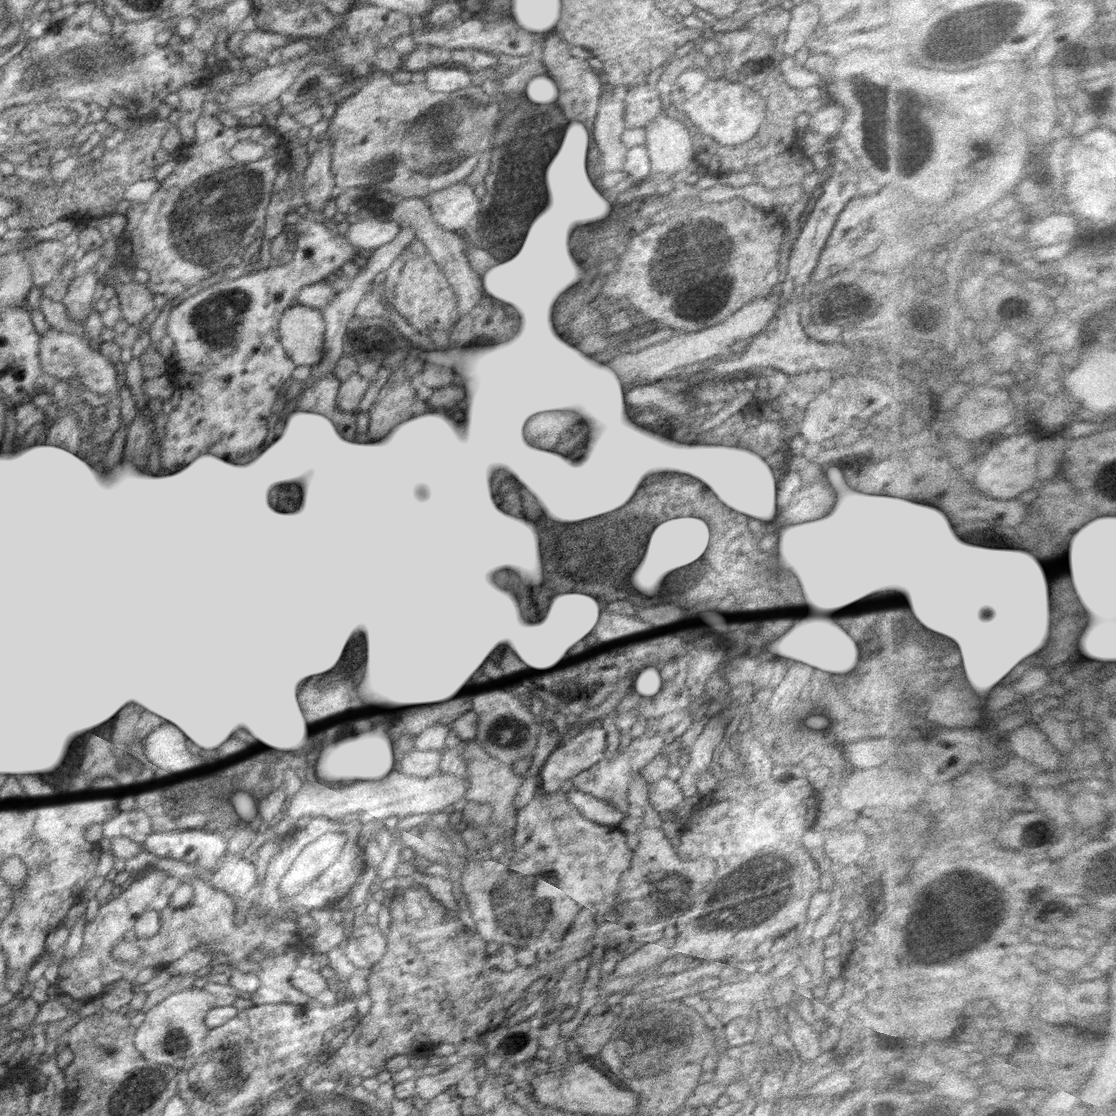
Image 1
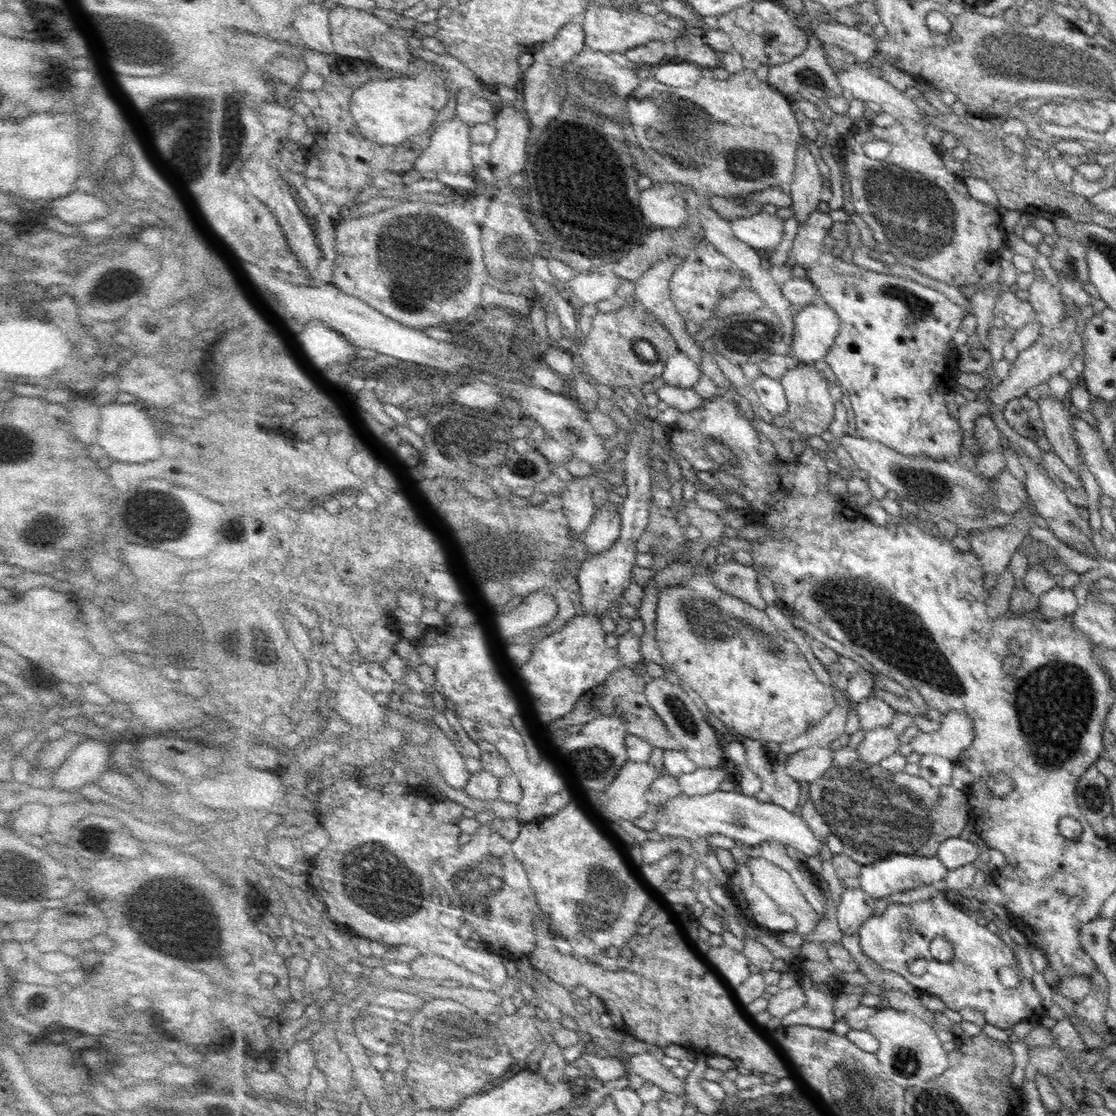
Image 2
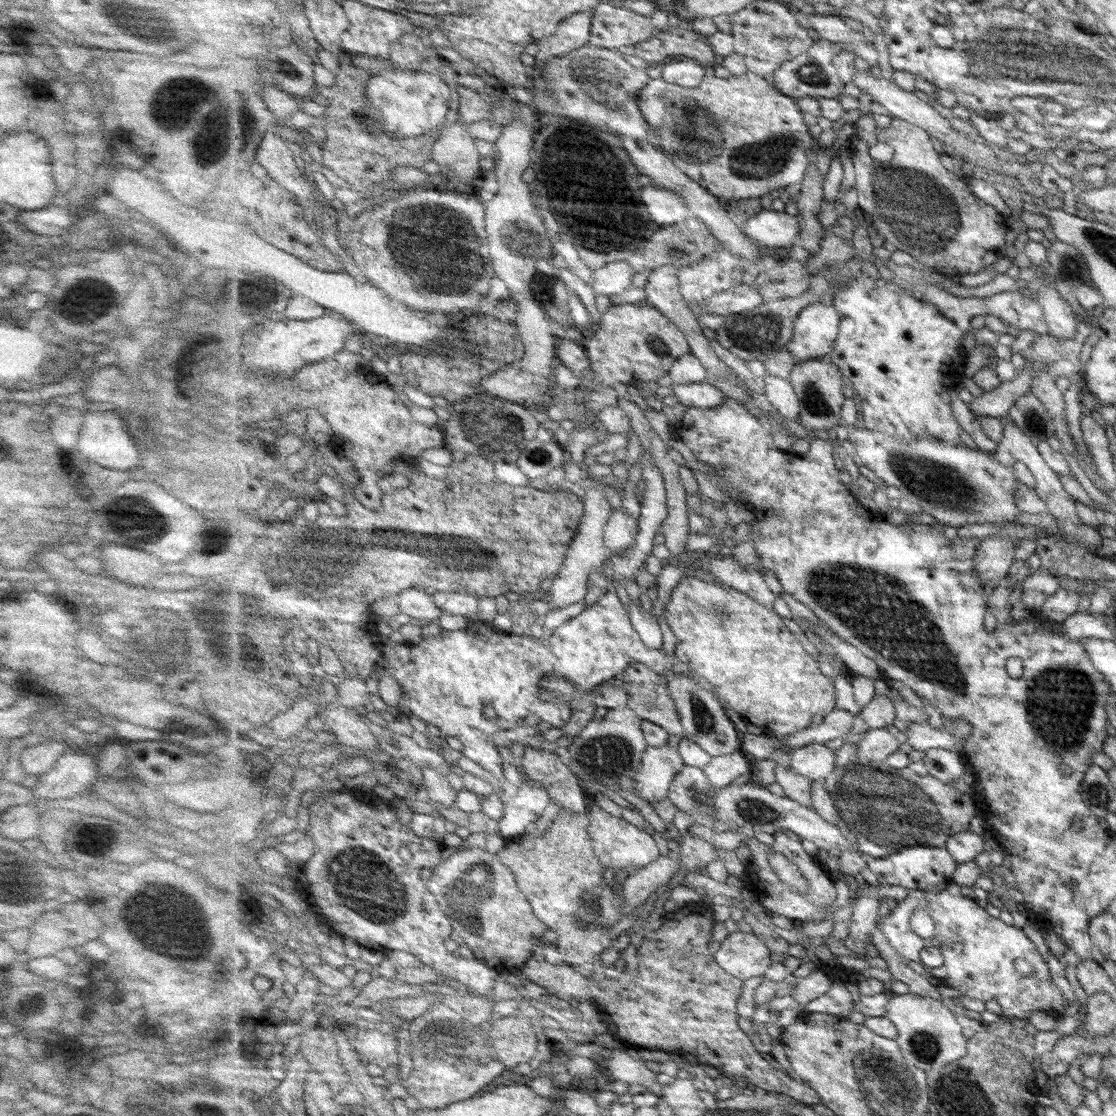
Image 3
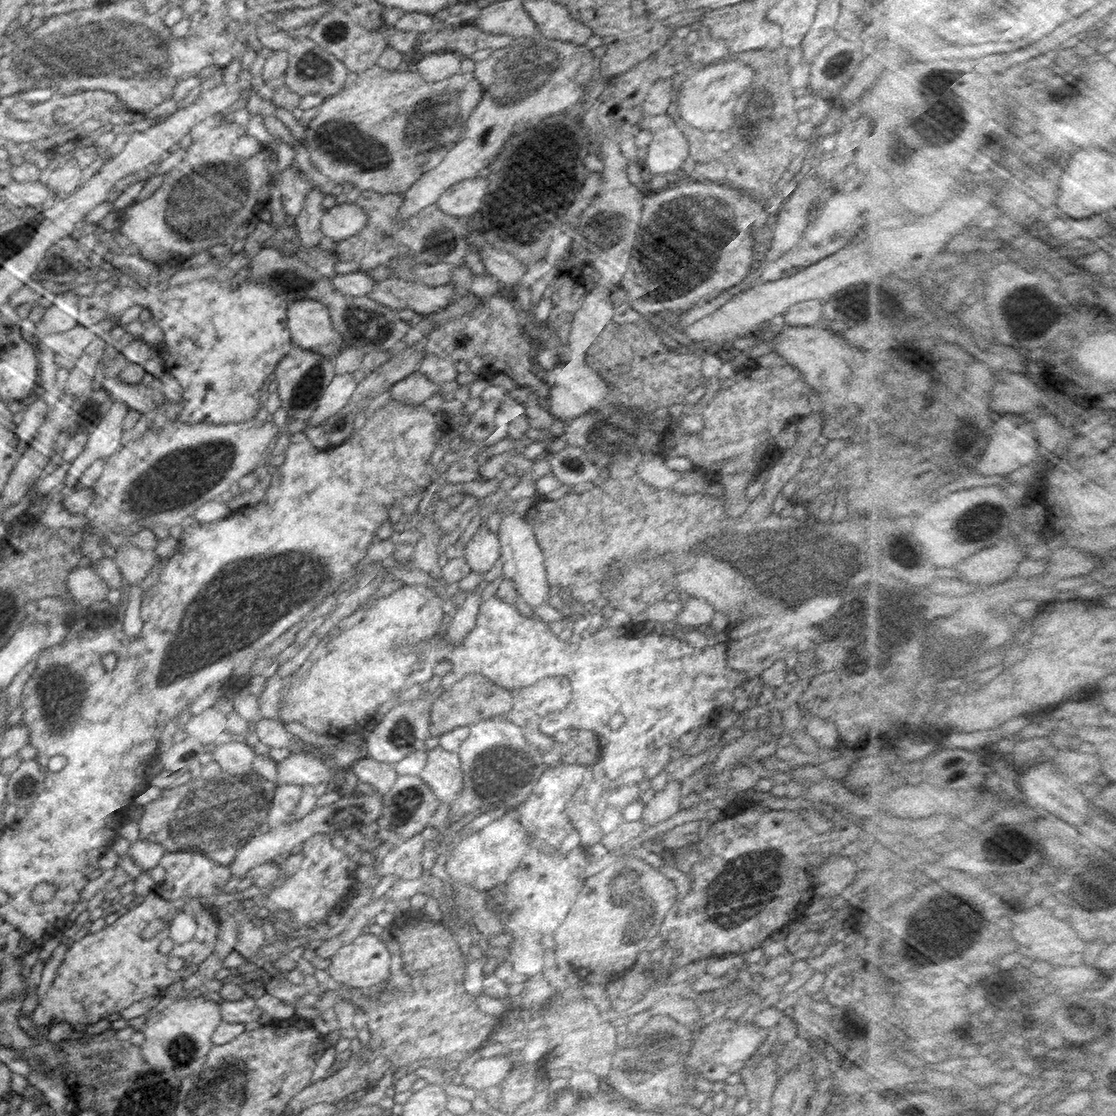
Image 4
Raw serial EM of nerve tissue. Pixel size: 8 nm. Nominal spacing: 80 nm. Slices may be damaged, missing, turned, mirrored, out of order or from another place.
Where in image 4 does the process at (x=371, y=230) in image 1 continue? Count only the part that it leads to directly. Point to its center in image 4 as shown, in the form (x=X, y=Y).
(x=338, y=222)

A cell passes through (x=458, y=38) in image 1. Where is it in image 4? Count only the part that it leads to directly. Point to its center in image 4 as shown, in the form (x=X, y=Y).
(x=505, y=18)

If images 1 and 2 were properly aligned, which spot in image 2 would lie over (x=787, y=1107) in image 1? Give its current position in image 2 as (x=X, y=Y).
(x=322, y=1112)

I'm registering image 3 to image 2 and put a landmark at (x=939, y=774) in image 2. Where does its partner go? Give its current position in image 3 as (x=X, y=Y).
(x=945, y=770)

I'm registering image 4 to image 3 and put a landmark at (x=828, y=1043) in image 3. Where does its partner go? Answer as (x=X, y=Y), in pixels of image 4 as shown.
(x=279, y=1050)

